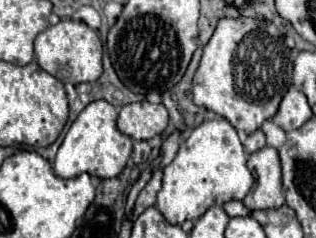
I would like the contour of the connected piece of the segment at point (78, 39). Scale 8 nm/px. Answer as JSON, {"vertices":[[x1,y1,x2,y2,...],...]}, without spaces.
{"vertices":[[69,18,61,20,55,26,49,26,35,40,35,58,39,66,51,76,59,78,61,82,95,82,101,76,101,54,103,46,97,32,89,28,85,22,75,22]]}

